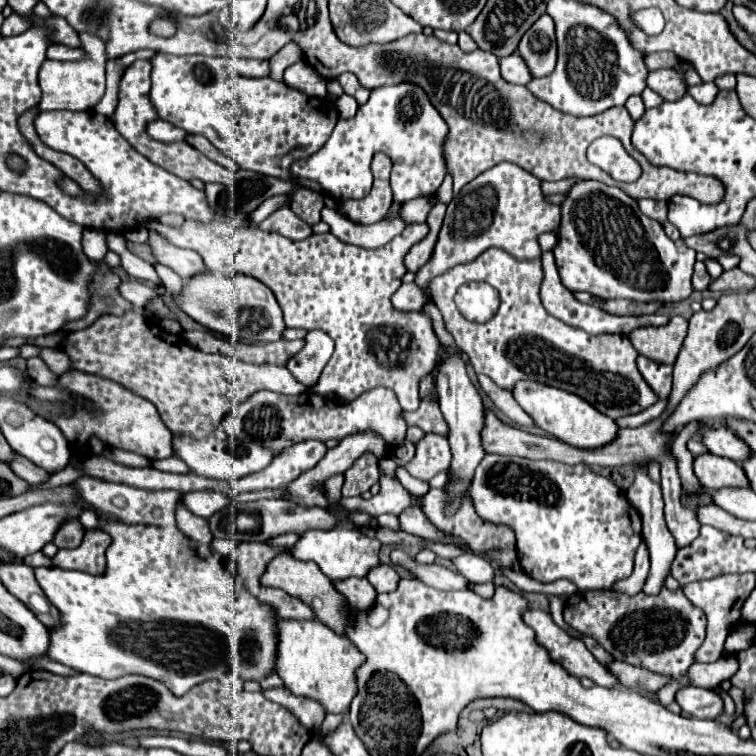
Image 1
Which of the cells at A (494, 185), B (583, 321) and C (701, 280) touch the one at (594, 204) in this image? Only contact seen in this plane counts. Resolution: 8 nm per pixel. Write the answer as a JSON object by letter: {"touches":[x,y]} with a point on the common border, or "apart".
{"A":{"touches":[561,216]},"B":{"touches":[559,275]},"C":{"touches":[691,277]}}

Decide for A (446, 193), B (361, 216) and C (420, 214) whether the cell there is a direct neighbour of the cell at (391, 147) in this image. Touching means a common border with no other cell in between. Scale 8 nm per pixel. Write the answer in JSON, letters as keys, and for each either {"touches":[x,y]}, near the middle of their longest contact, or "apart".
{"A":{"touches":[441,183]},"B":{"touches":[389,173]},"C":{"touches":[417,198]}}

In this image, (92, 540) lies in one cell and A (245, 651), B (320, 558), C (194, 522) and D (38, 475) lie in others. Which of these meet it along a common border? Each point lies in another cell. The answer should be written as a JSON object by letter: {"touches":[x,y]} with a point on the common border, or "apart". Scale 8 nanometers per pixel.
{"A":{"touches":[88,571]},"B":"apart","C":"apart","D":"apart"}

